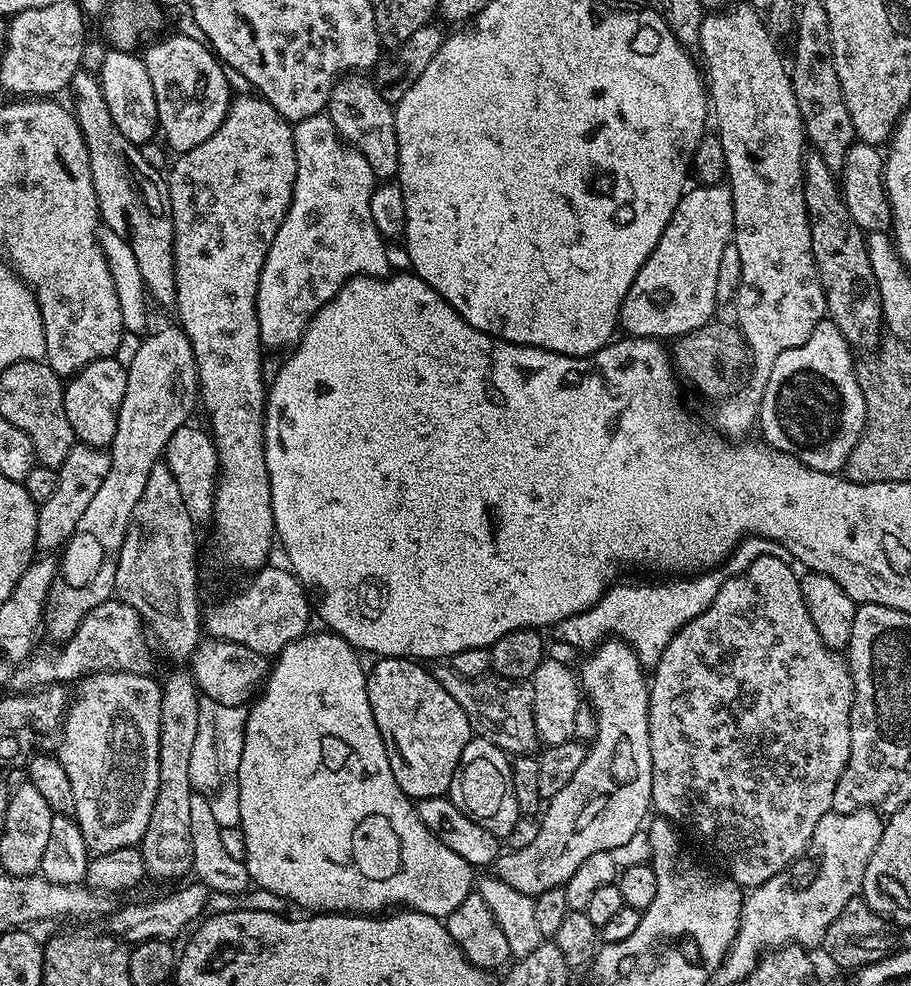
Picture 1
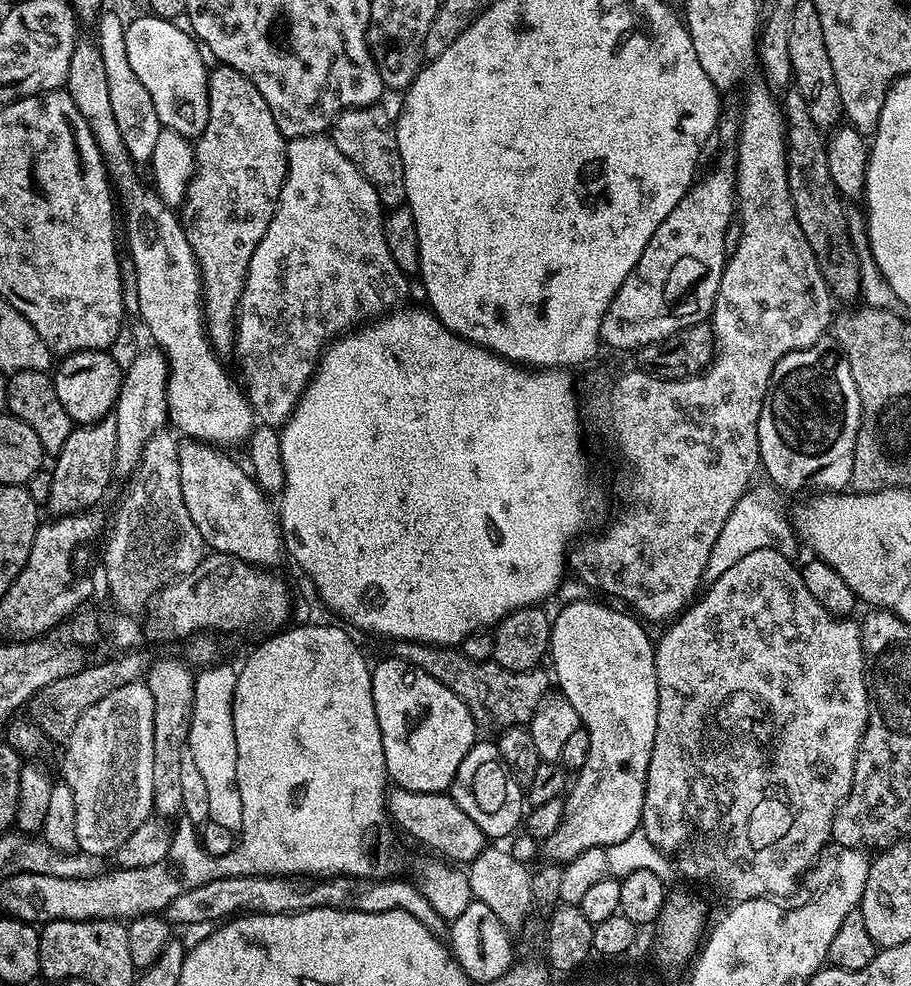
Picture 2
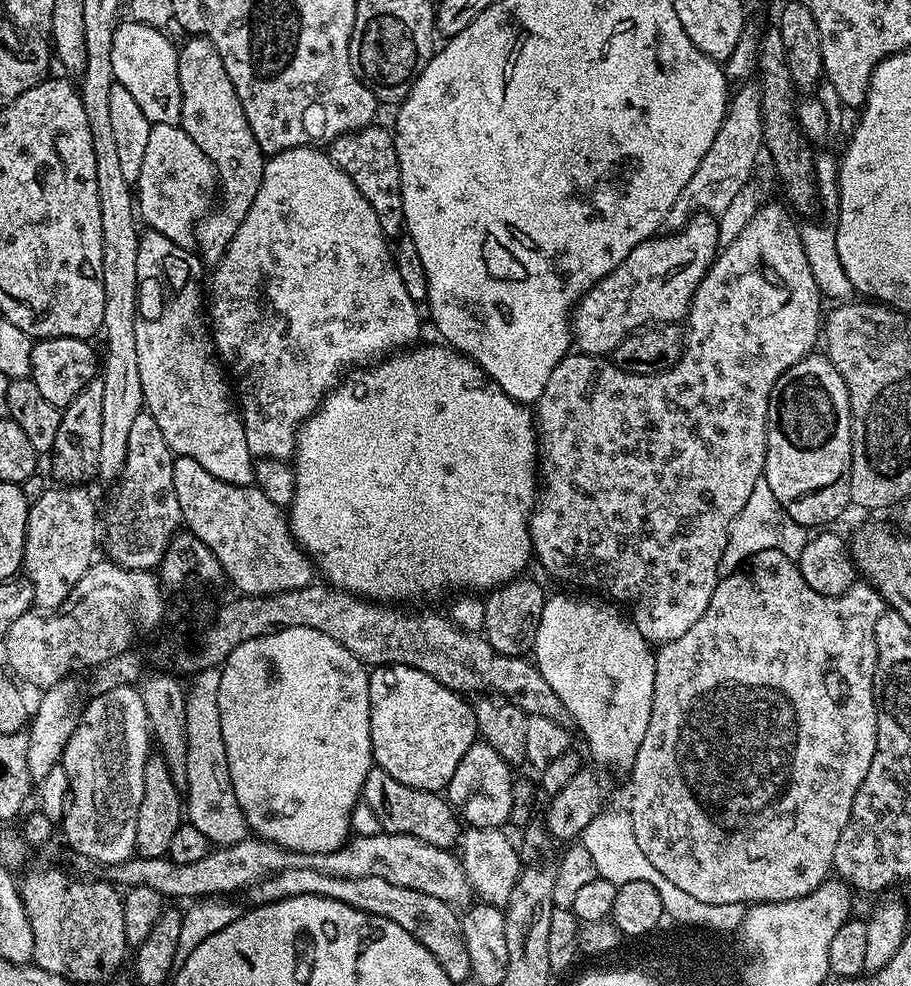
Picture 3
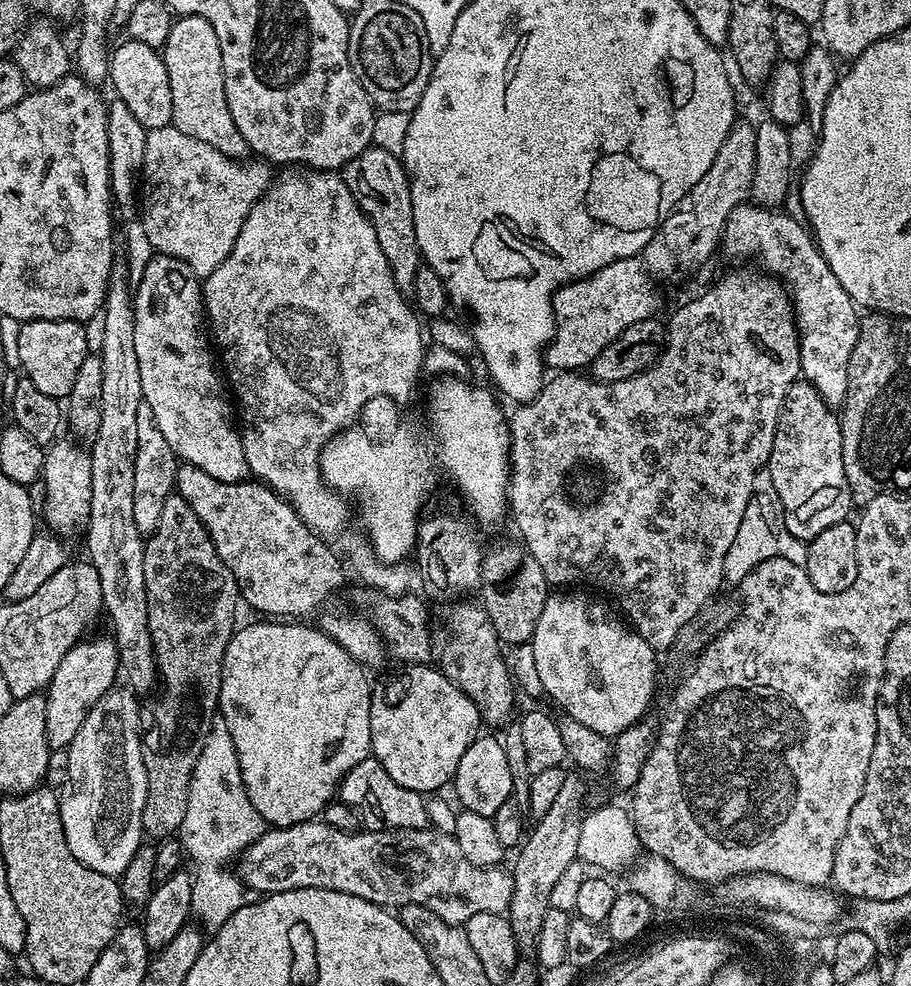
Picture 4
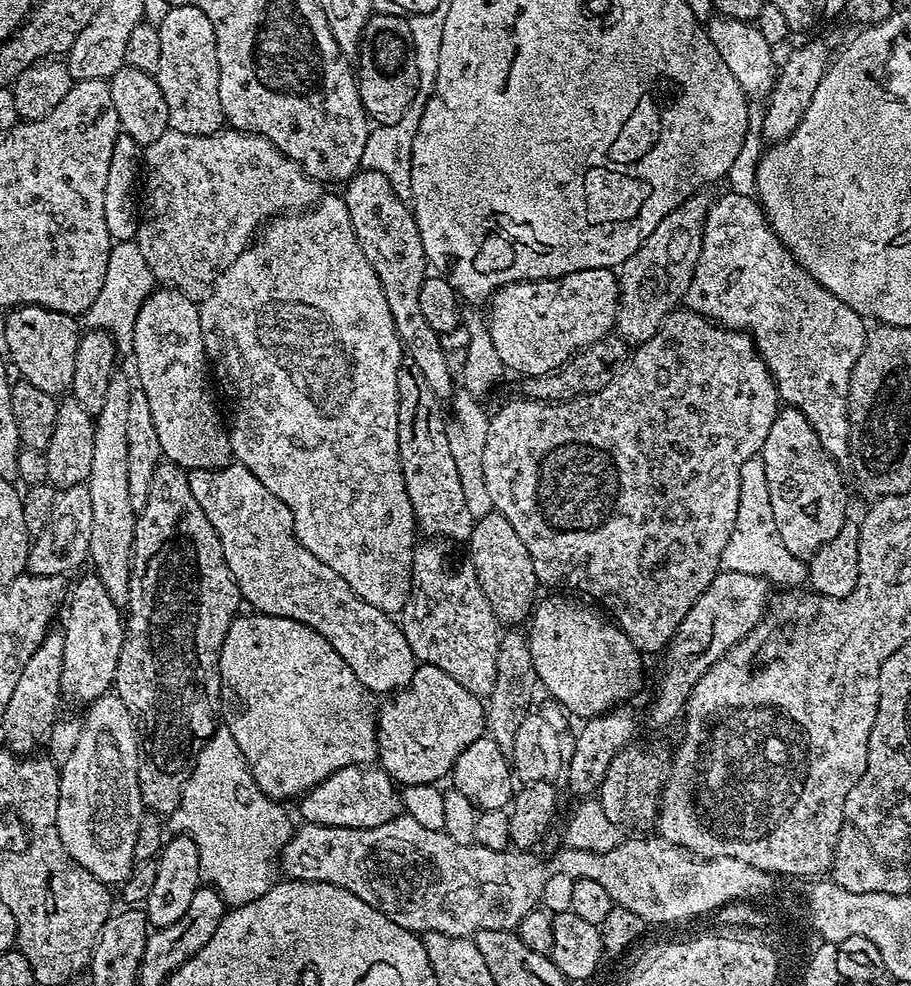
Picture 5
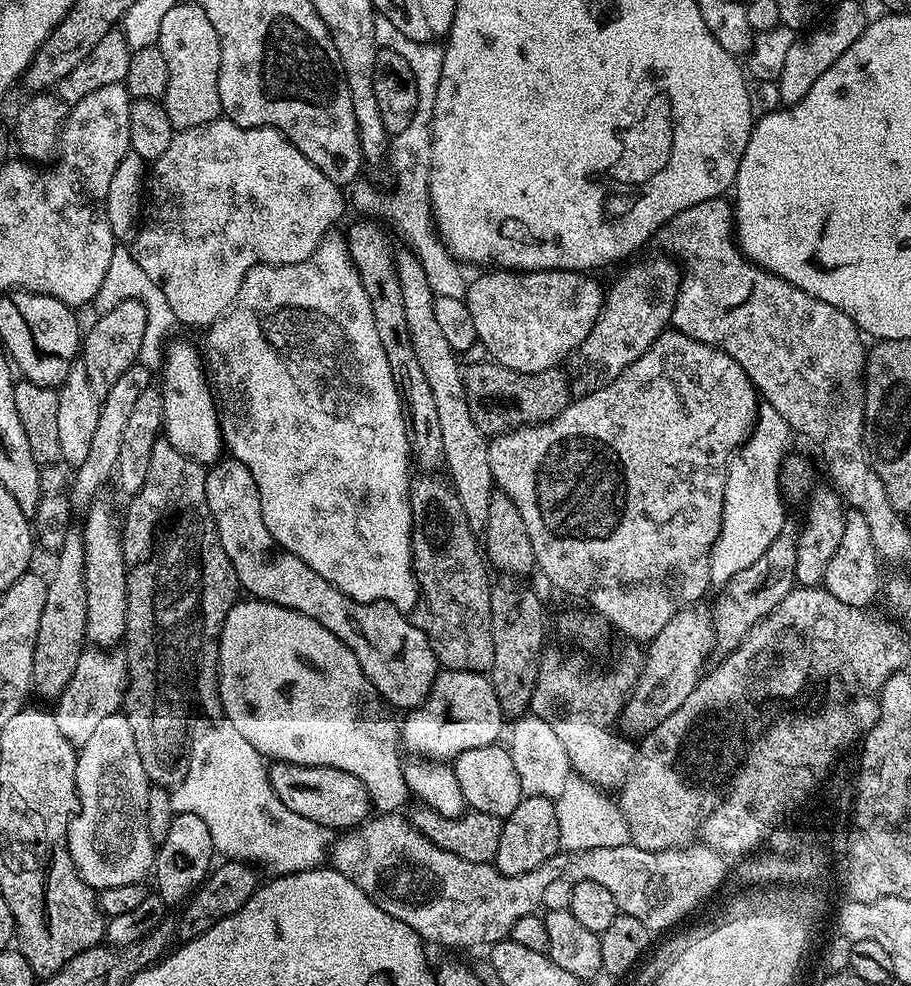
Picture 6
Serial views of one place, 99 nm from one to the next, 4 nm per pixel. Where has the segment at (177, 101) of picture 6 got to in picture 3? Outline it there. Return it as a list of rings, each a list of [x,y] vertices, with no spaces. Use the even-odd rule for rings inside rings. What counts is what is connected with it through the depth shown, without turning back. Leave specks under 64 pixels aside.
[[[192,36],[184,48],[178,55],[182,94],[180,124],[184,132],[190,134],[198,150],[212,163],[220,190],[220,205],[213,207],[195,225],[194,244],[200,247],[206,259],[216,262],[228,249],[228,243],[234,238],[238,226],[242,226],[258,194],[258,186],[264,177],[266,154],[250,130],[250,122],[246,120],[242,102],[234,90],[234,82],[230,82],[230,74],[212,43],[204,36]]]

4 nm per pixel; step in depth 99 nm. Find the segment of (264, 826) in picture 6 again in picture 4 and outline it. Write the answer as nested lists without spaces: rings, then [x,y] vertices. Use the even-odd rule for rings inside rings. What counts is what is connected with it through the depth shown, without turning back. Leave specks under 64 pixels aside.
[[[217,718],[212,722],[202,754],[198,754],[198,762],[192,767],[186,818],[182,818],[178,833],[187,859],[196,863],[196,872],[192,876],[192,916],[201,929],[220,928],[237,910],[250,903],[249,897],[244,896],[246,889],[239,875],[235,871],[227,872],[224,863],[235,861],[256,839],[261,828],[261,818],[254,810],[242,782],[230,730],[226,730],[224,720]]]

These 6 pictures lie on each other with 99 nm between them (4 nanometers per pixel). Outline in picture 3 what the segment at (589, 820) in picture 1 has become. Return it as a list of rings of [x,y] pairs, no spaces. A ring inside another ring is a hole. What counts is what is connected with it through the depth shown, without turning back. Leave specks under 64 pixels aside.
[[[549,595],[538,626],[534,663],[542,678],[550,682],[550,690],[554,690],[563,702],[564,712],[576,719],[581,734],[588,739],[589,754],[600,764],[628,770],[636,761],[638,748],[646,738],[646,726],[650,722],[656,652],[627,615],[621,614],[611,603],[603,603],[579,600],[576,596]]]

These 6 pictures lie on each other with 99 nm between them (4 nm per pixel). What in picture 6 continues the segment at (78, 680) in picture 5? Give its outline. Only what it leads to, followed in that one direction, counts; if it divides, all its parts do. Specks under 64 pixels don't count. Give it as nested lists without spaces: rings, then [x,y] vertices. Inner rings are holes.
[[[105,498],[93,499],[87,505],[88,517],[84,520],[84,549],[86,550],[86,632],[89,645],[112,650],[124,639],[126,631],[126,566],[124,541],[118,516],[112,513],[112,504]]]

